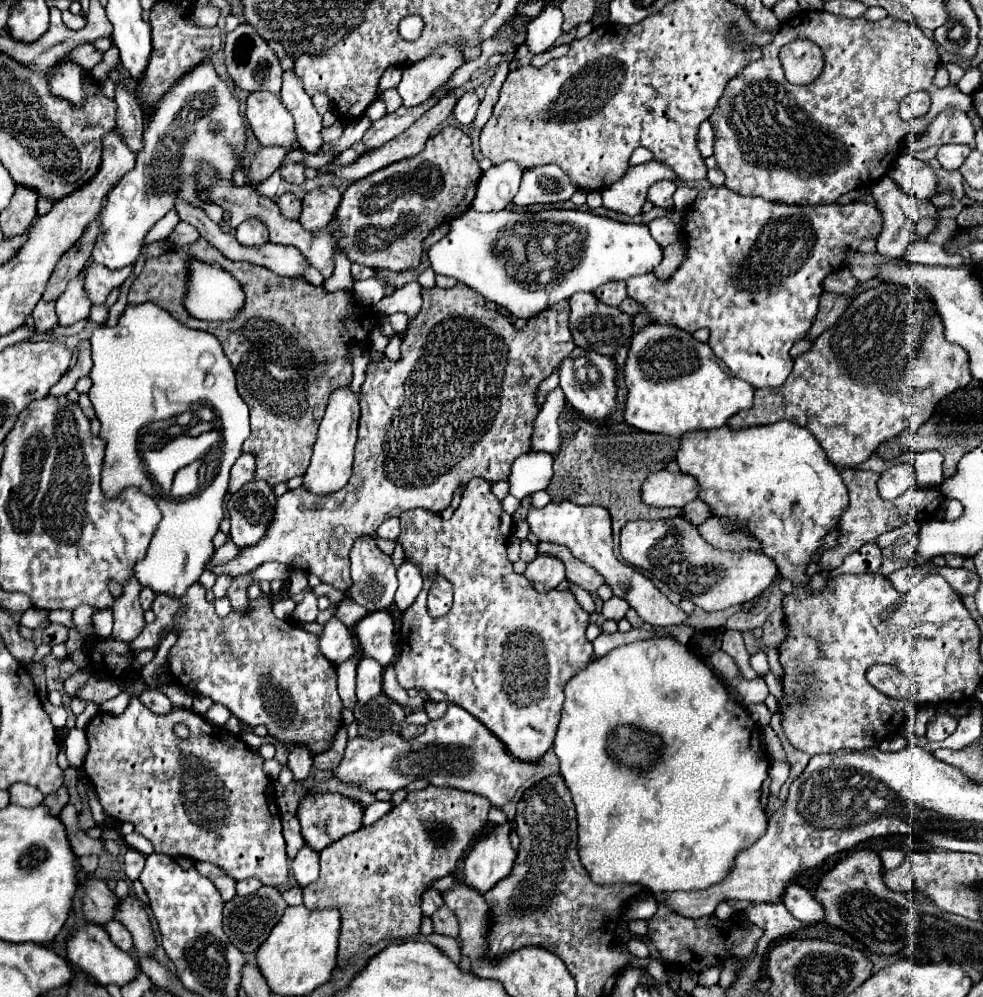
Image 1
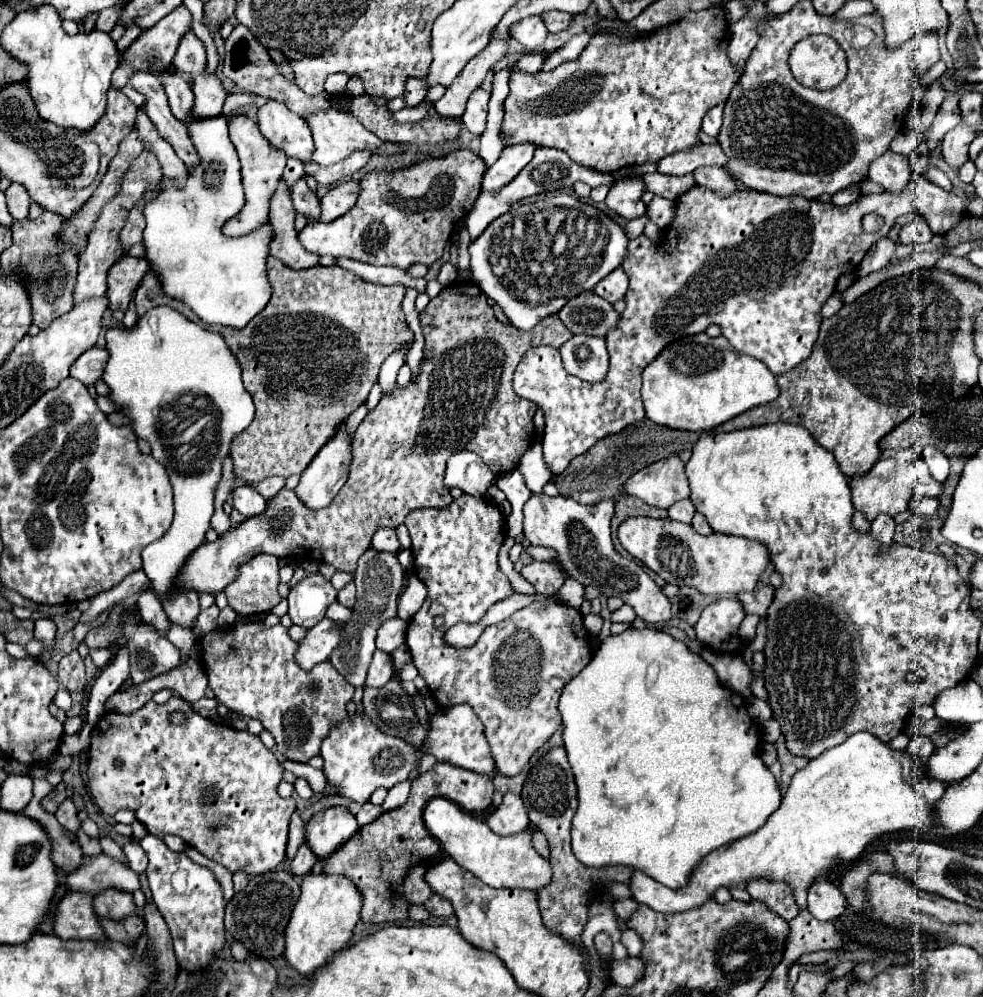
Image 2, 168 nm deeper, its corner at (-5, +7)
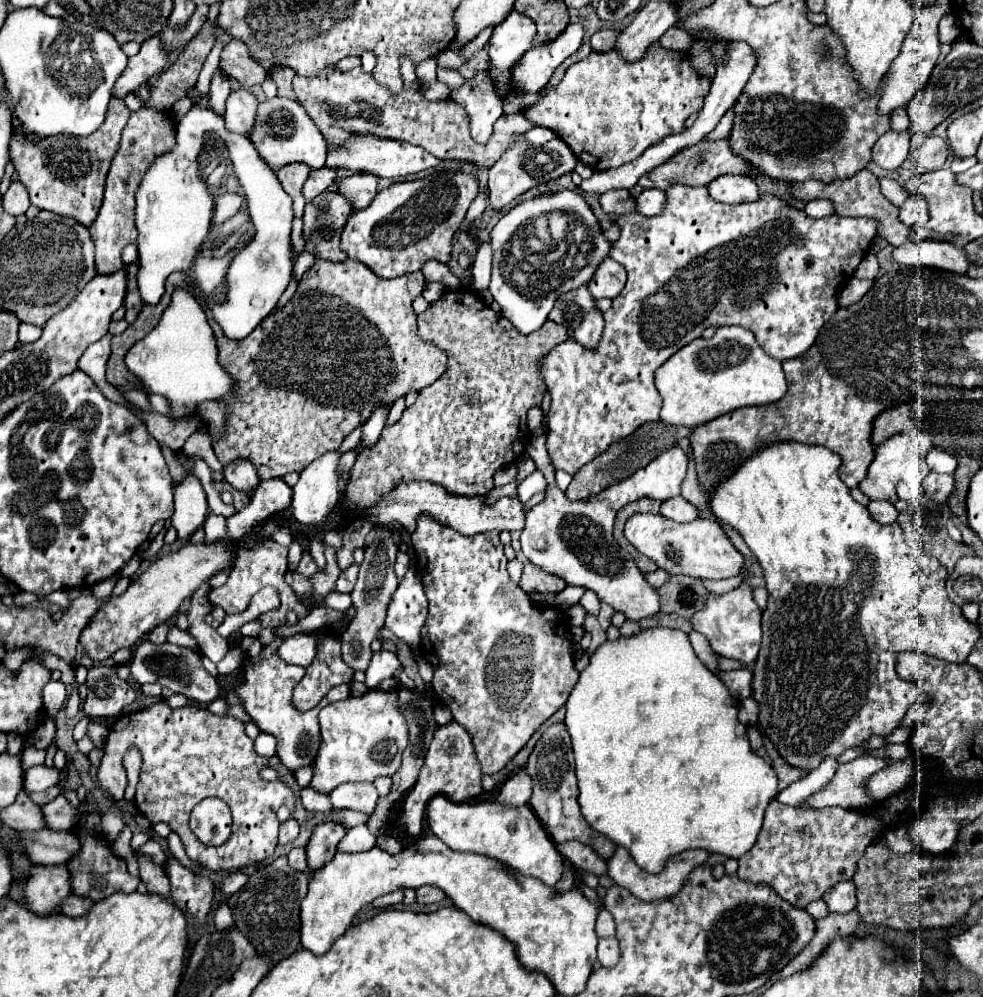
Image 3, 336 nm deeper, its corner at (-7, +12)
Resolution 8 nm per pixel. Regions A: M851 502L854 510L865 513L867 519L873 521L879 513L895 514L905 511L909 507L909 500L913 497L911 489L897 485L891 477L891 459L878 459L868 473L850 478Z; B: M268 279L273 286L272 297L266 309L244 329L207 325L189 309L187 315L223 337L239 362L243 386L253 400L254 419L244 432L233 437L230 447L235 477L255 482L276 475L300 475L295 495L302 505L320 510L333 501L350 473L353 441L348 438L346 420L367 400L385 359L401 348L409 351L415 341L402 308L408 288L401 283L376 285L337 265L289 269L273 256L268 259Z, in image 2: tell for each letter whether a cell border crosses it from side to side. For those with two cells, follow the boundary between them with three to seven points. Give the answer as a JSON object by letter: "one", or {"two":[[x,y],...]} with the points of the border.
{"A":"one","B":{"two":[[345,424],[343,423],[335,431],[335,434],[316,453],[300,475]]}}

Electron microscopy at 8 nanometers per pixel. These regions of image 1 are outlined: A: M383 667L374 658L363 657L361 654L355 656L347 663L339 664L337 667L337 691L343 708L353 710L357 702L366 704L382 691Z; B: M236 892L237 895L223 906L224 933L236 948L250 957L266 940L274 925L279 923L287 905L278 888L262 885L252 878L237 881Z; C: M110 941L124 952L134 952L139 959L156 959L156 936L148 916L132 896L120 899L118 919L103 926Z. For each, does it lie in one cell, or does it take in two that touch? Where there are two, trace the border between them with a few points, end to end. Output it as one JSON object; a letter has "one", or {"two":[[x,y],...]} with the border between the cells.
{"A":{"two":[[362,656],[357,661],[355,667],[354,692],[357,701]]},"B":{"two":[[262,886],[253,894],[237,895]]},"C":{"two":[[117,920],[129,932],[134,951]]}}

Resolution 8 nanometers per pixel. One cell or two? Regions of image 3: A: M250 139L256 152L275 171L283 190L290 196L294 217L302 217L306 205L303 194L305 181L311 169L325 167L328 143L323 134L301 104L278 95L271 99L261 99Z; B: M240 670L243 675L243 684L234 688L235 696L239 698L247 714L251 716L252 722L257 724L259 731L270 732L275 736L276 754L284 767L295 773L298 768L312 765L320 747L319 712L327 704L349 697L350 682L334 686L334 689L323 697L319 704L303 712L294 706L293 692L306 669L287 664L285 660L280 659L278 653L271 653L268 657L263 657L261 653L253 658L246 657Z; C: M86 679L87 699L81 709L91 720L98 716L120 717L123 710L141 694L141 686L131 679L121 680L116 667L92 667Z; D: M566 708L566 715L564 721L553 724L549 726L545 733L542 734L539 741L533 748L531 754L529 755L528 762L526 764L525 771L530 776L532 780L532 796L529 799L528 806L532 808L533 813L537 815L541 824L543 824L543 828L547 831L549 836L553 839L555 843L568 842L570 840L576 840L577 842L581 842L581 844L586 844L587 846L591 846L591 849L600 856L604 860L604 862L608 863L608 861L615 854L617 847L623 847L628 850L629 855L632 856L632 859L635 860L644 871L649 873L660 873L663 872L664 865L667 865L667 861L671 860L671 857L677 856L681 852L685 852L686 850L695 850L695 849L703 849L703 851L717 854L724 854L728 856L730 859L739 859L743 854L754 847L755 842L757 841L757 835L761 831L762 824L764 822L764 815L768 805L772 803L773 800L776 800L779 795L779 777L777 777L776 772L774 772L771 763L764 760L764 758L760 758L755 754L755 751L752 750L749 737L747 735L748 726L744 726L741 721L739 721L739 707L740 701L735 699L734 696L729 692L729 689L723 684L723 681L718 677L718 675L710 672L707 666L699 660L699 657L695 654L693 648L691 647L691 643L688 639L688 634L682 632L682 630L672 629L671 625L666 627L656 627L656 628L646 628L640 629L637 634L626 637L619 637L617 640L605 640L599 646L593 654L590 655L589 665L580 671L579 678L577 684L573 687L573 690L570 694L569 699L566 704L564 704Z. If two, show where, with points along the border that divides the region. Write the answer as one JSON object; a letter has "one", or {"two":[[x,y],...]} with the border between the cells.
{"A":{"two":[[311,168],[303,162],[293,162],[287,163],[275,171]]},"B":"one","C":"one","D":{"two":[[564,721],[574,759],[580,814],[593,829],[618,846]]}}

